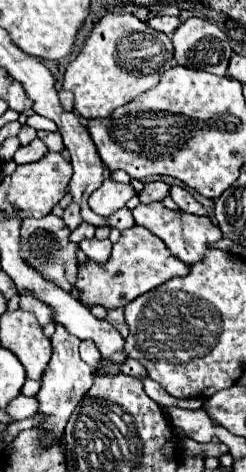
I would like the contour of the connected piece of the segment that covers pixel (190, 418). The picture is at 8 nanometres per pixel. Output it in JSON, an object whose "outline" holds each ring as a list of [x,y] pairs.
{"outline":[[[160,406],[164,416],[172,422],[172,426],[182,428],[188,438],[194,438],[196,442],[210,442],[216,432],[220,432],[220,426],[214,426],[212,420],[208,420],[206,412],[202,410],[184,410],[178,406]]]}

